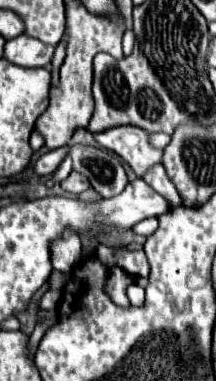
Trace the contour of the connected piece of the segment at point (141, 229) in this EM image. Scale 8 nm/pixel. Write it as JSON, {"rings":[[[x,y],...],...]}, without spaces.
{"rings":[[[150,217],[150,219],[142,219],[140,223],[136,223],[136,227],[134,227],[132,231],[134,231],[136,235],[148,237],[148,235],[152,235],[156,229],[158,229],[158,219],[156,219],[156,217]]]}

